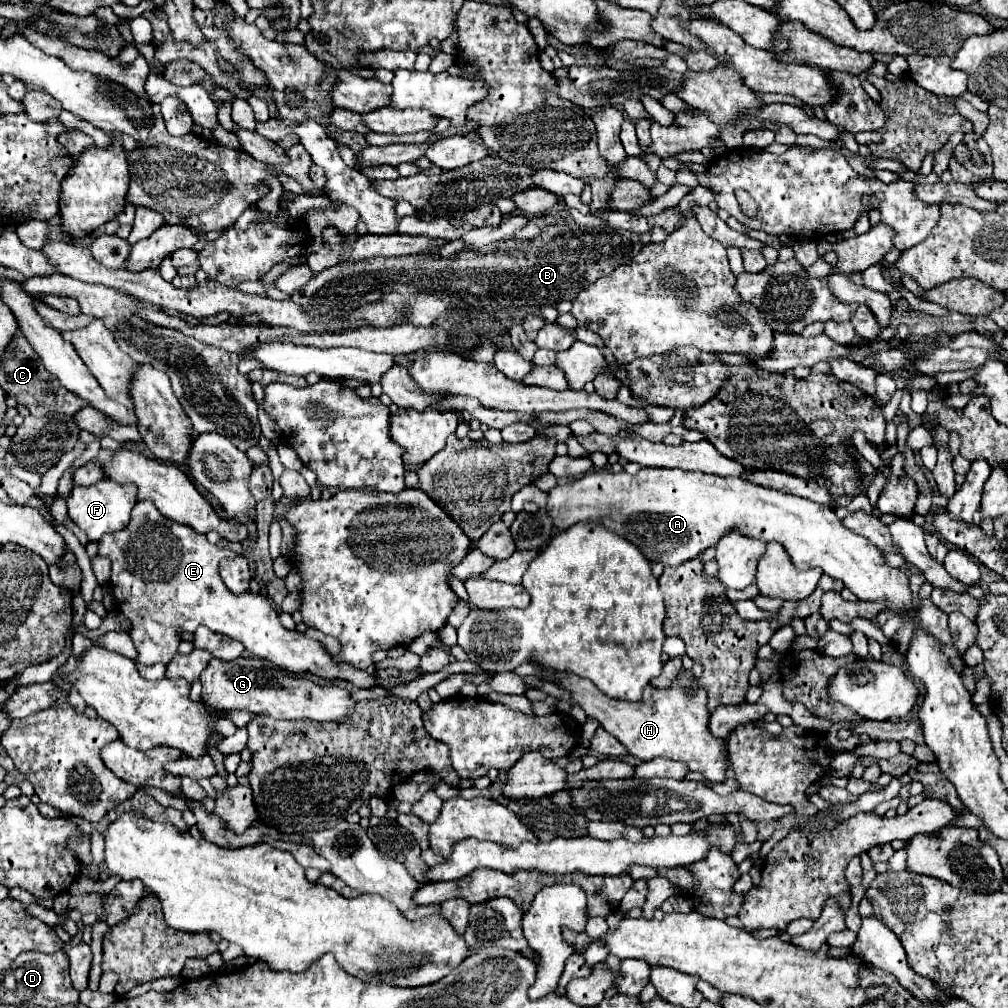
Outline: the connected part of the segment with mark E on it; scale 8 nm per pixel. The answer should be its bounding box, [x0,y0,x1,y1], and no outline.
[99,502,377,688]

